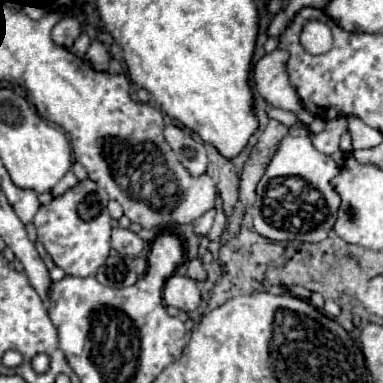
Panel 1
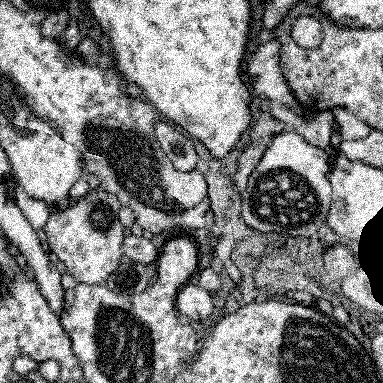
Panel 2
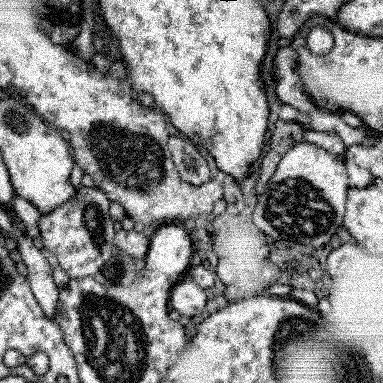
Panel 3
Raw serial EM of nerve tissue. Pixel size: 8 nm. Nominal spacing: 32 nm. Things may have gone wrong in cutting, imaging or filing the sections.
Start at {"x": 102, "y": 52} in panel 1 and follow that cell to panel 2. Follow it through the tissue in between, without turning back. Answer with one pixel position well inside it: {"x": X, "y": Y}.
{"x": 89, "y": 51}

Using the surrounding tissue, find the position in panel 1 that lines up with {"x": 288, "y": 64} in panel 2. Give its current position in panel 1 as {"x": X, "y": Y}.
{"x": 299, "y": 71}

